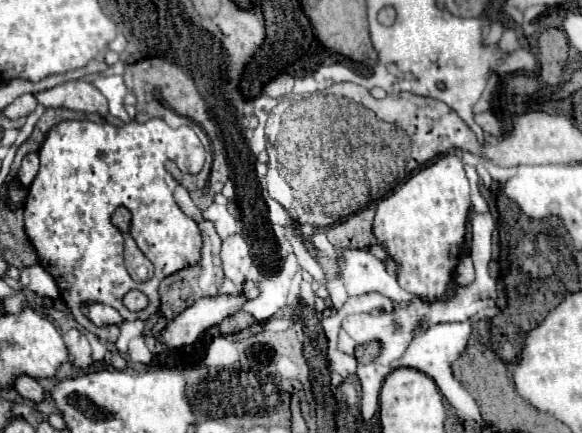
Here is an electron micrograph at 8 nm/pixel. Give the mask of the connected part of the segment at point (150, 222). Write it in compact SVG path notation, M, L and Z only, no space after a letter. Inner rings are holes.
M154 117L146 123L130 121L122 127L110 123L94 123L94 121L62 121L50 129L44 145L40 147L40 171L28 189L28 197L24 203L24 221L26 221L26 235L38 253L40 265L56 279L60 285L62 299L68 307L68 317L72 317L80 327L92 331L102 341L114 343L118 337L118 327L94 327L90 321L84 319L82 303L84 301L100 301L118 309L118 313L126 321L146 321L160 309L160 295L158 285L164 277L196 265L200 261L202 249L202 235L198 223L184 215L184 211L174 201L176 179L164 169L166 161L174 161L180 171L184 173L198 173L204 165L204 147L198 135L188 127L182 125L178 129L168 127L162 119ZM116 207L128 207L132 211L132 237L136 245L144 251L144 255L154 265L154 277L144 283L136 283L124 265L122 259L122 233L110 233L110 213ZM138 289L148 295L150 305L144 311L132 313L124 307L122 299L128 291Z

